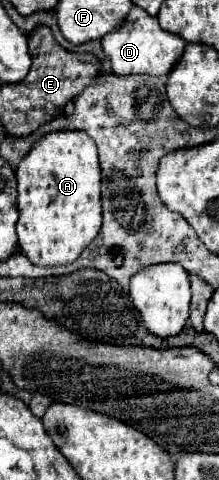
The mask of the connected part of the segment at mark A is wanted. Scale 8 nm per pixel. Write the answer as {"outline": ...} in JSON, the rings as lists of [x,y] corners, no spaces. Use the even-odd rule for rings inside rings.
{"outline":[[[55,130],[41,136],[23,156],[17,174],[17,236],[19,250],[35,266],[57,266],[73,262],[83,248],[97,236],[101,228],[101,168],[97,162],[97,146],[79,130]]]}

